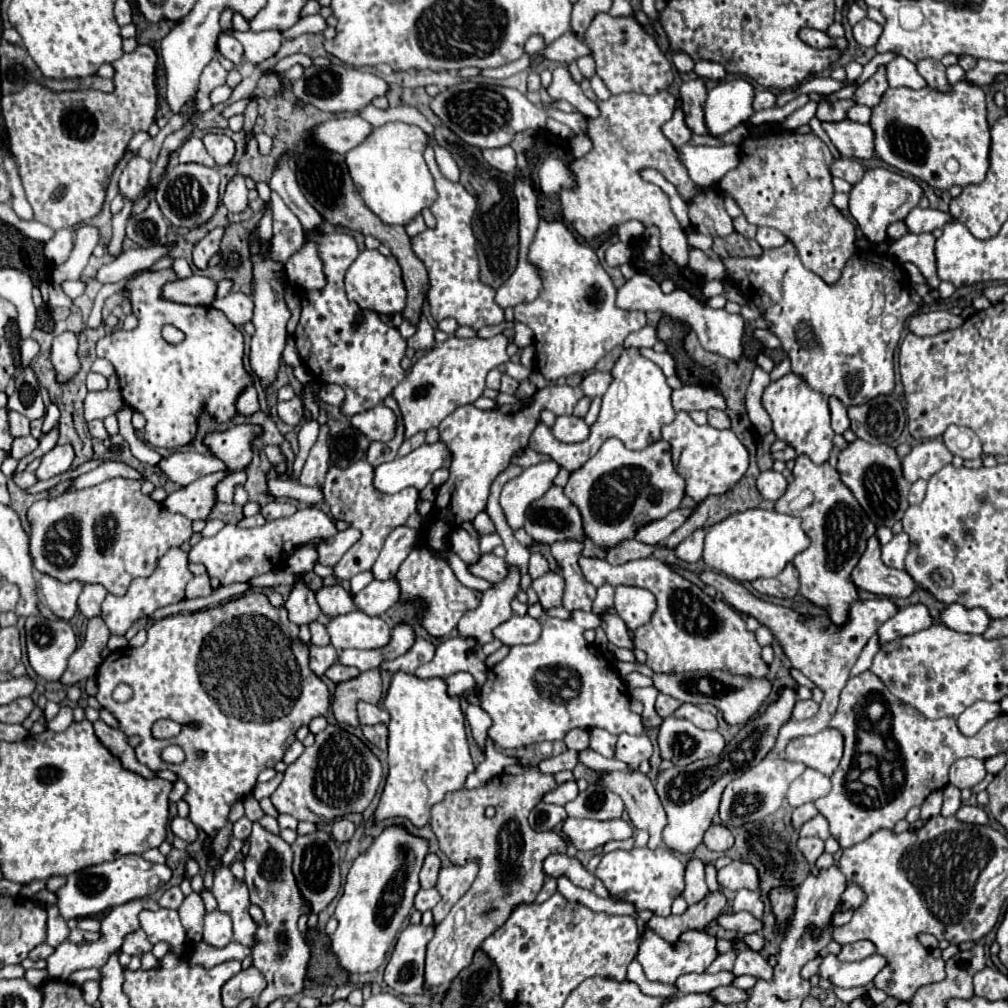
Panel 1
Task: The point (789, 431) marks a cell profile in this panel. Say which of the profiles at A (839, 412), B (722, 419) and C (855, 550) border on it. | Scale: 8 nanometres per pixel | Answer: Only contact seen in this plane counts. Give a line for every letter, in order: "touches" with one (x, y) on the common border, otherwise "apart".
A: touches (830, 416)
B: apart
C: touches (812, 461)

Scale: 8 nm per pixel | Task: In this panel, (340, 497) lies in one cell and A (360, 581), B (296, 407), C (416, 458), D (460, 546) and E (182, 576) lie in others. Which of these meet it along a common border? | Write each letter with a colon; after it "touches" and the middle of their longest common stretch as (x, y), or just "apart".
A: touches (359, 573)
B: apart
C: touches (390, 493)
D: apart
E: apart

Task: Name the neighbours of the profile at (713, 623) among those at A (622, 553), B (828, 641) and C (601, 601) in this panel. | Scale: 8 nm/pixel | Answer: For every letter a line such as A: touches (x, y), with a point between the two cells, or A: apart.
A: touches (628, 561)
B: touches (733, 607)
C: touches (607, 584)

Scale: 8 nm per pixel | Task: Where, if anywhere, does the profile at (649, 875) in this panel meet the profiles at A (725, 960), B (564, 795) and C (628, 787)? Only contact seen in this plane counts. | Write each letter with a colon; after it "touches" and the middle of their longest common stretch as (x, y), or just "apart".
A: apart
B: apart
C: touches (653, 848)

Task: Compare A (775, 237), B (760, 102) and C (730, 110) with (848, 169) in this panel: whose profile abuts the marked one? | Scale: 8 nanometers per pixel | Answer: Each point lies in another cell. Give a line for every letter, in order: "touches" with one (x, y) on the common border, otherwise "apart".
A: apart
B: apart
C: apart

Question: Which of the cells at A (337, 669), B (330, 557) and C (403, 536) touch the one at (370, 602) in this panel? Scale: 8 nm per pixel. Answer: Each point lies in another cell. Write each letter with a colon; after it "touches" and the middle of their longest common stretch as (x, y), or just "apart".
A: apart
B: apart
C: touches (384, 579)

